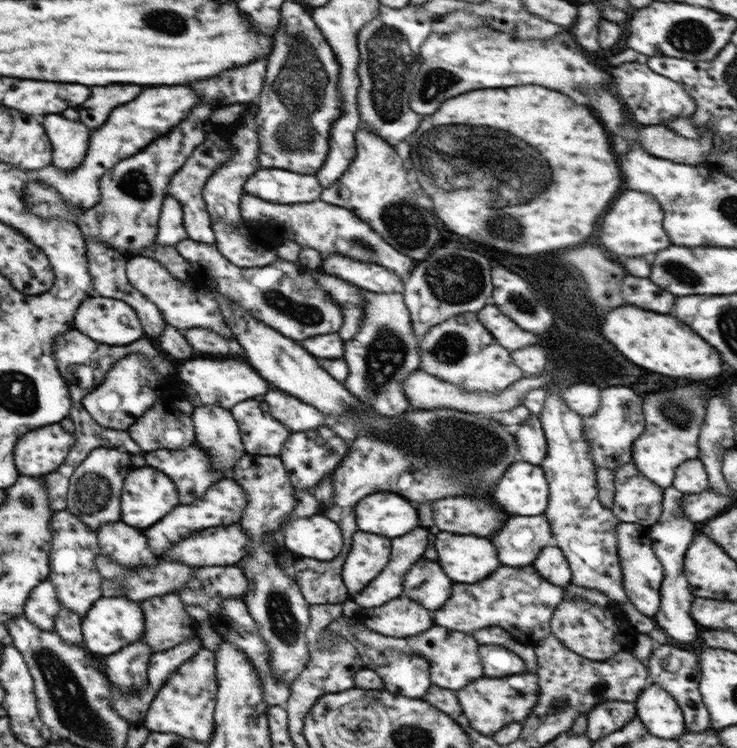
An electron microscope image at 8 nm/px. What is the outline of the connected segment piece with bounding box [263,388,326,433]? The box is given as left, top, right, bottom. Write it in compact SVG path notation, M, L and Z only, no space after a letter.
M271 388L263 399L270 407L269 414L282 421L292 433L315 429L325 424L326 417L320 410L290 393Z

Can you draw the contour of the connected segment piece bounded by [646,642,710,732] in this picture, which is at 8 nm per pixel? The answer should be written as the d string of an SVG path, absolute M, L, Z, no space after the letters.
M668 642L660 645L653 651L649 660L646 662L648 667L648 676L651 683L656 683L658 687L668 690L678 706L682 708L684 712L684 720L686 720L686 730L692 730L692 732L700 732L700 730L706 730L710 726L710 716L708 716L708 710L704 708L702 704L703 700L700 698L701 692L698 692L700 682L700 660L698 660L698 654L694 650L686 650L686 648L680 648L678 644L674 642Z

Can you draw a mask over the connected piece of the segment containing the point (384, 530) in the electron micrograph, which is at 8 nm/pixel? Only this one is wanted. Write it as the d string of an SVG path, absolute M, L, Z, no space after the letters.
M376 492L365 496L354 510L358 530L388 539L404 536L418 526L416 510L399 494Z

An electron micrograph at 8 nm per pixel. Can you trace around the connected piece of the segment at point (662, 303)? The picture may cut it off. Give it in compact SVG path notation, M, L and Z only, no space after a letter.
M628 276L622 282L622 294L626 304L636 304L638 308L646 308L658 314L670 314L674 308L674 296L652 284L648 278Z

